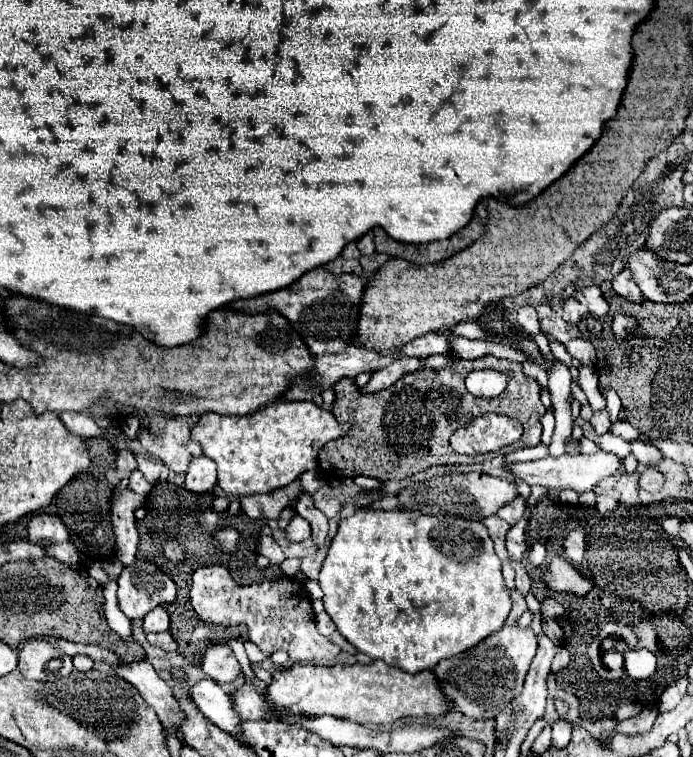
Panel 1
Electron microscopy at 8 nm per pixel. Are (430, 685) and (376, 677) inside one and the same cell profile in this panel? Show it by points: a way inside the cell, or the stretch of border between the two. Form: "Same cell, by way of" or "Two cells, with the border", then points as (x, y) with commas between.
Same cell, by way of (402, 685)

